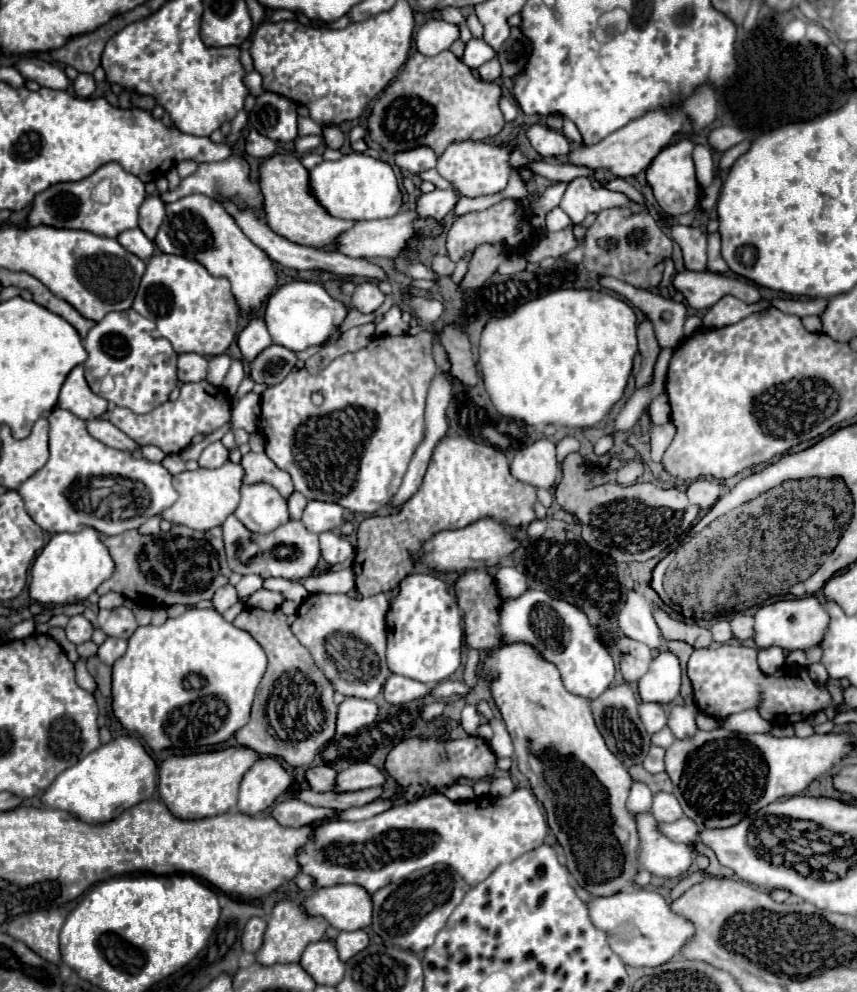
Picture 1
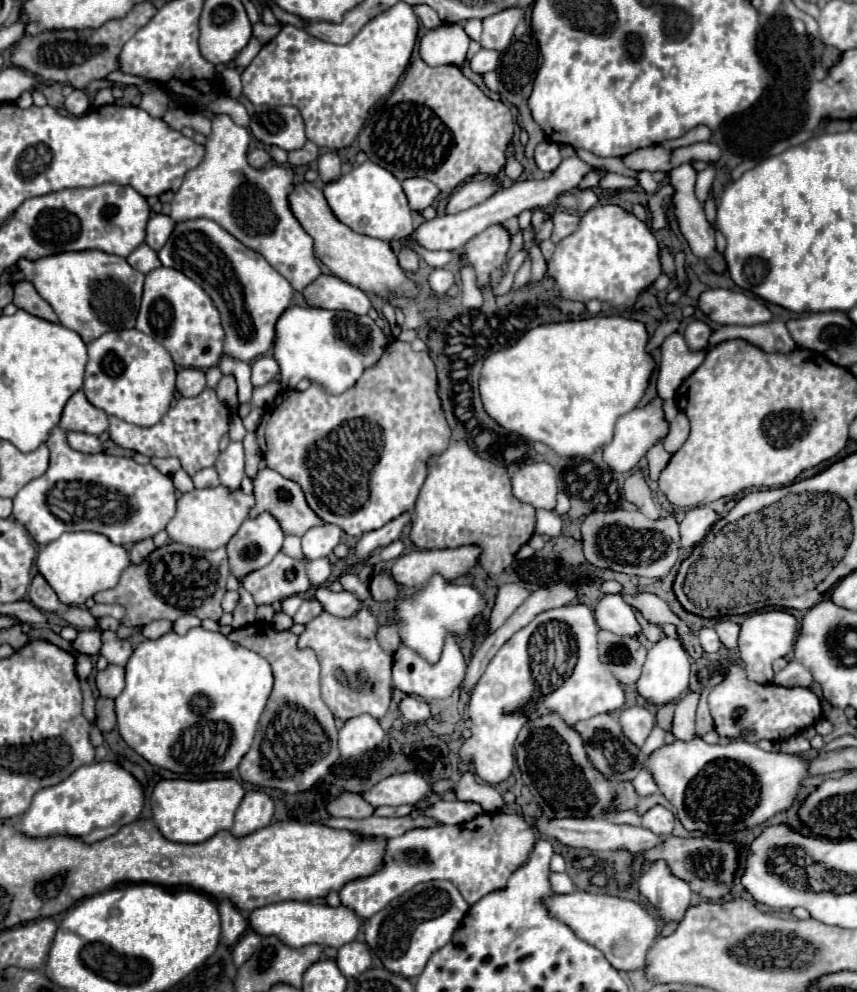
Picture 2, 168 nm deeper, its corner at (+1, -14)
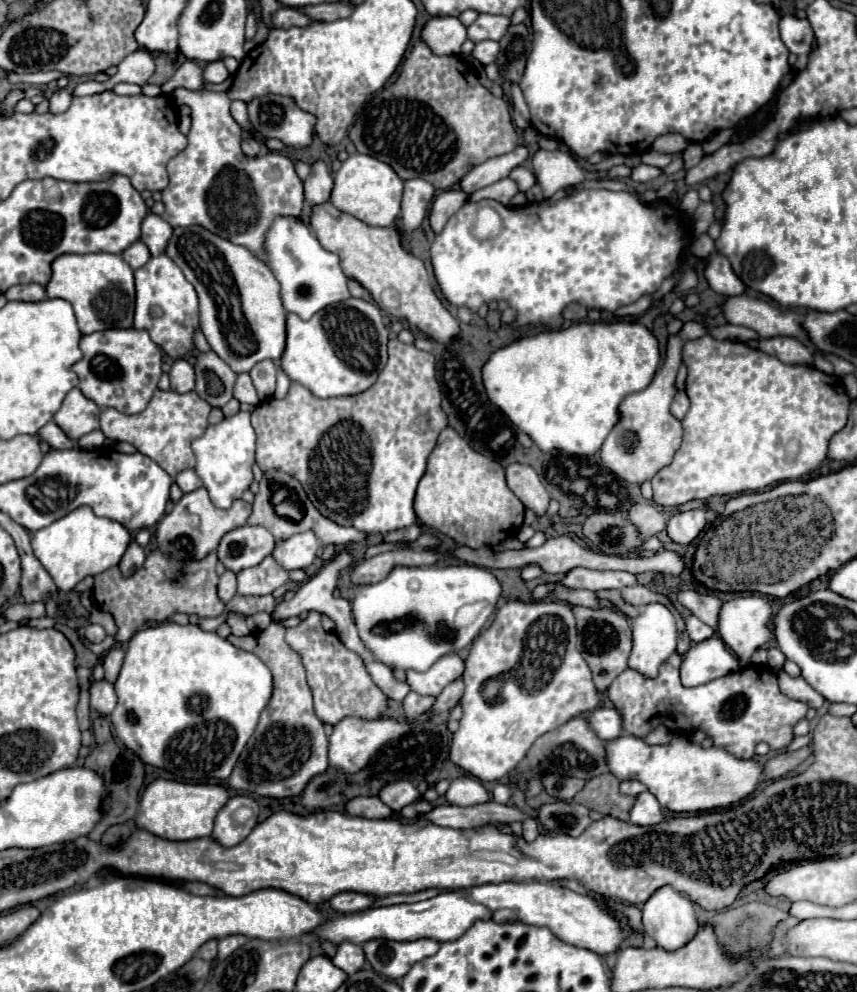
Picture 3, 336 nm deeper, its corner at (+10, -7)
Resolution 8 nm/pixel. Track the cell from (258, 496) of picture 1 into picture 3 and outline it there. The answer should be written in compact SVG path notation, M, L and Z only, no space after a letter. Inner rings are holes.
M242 525L226 533L218 545L218 559L232 573L254 567L274 551L274 535L262 525Z

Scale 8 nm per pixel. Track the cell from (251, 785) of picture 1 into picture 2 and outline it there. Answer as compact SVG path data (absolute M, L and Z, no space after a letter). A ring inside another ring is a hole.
M247 792L235 812L235 824L231 834L243 838L251 832L265 828L273 818L273 800L263 792Z

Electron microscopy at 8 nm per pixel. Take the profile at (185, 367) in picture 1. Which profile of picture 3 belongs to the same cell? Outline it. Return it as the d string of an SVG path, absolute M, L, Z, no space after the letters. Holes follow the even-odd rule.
M178 359L170 369L170 389L176 393L188 393L194 389L194 367L186 359Z

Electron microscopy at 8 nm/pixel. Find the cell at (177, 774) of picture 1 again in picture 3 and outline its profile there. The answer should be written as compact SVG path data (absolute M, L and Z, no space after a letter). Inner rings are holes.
M170 779L152 781L140 799L140 809L136 815L136 825L170 841L188 841L198 837L208 837L214 827L216 813L228 801L228 791L222 785L210 783L178 783Z

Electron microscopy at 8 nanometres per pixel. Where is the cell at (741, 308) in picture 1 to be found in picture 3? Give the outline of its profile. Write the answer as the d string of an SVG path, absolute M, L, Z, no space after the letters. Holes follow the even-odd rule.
M770 337L760 339L758 349L778 357L782 363L808 363L812 365L812 349L808 351L806 343L796 337Z

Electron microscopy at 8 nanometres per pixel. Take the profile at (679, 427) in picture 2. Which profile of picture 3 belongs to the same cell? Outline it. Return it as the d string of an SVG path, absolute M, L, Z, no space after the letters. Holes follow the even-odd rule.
M678 391L676 395L674 395L674 399L672 399L672 407L670 407L670 413L678 419L678 421L682 421L684 419L684 415L686 415L686 411L688 411L688 397L686 397L686 393L684 391Z

